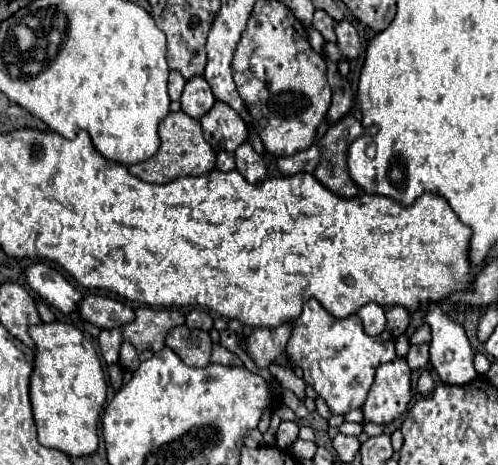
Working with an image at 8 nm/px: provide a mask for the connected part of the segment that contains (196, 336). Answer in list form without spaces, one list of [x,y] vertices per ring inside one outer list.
[[[186,325],[174,327],[166,337],[166,345],[190,367],[206,367],[210,363],[212,339],[208,331],[190,329]]]

